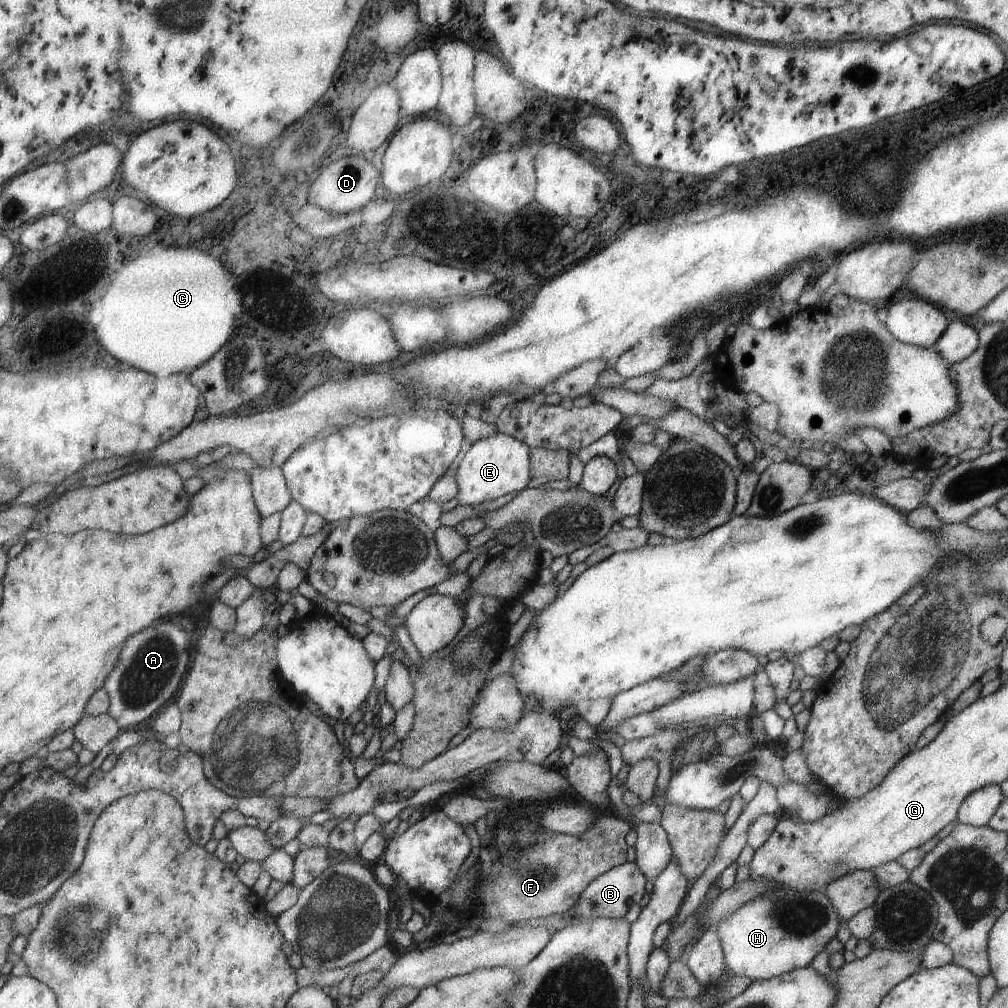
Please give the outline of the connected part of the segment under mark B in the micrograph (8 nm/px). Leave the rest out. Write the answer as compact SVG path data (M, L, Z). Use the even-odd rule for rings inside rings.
M625 861L623 864L611 867L587 883L587 886L579 893L577 900L568 908L571 919L569 925L576 925L581 921L590 921L599 917L606 919L623 917L632 904L638 904L641 900L641 896L645 892L645 882L647 879L635 863Z

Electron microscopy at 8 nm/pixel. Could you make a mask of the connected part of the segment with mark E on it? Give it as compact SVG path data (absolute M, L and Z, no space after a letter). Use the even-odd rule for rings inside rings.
M499 432L471 443L455 471L458 488L455 497L458 498L458 504L471 506L484 503L488 506L496 498L523 490L530 481L529 451L529 446L521 442L521 439L516 439L508 434Z

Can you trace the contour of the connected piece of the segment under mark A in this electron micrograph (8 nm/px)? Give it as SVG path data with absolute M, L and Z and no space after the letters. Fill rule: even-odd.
M161 622L145 630L145 634L129 638L129 646L125 646L125 658L119 660L104 686L112 700L108 712L117 719L121 729L131 729L151 718L151 714L177 692L194 650L194 643L187 640L187 635L180 626Z

